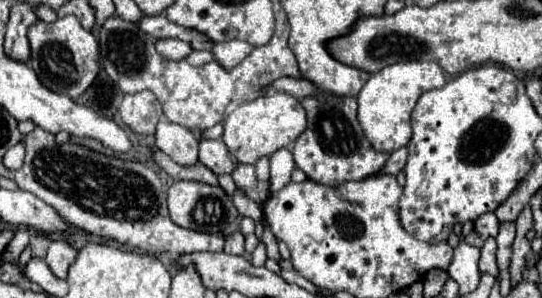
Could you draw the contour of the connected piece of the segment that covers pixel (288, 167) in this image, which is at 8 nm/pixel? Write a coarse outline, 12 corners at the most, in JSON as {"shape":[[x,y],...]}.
{"shape":[[281,148],[269,156],[269,194],[291,182],[293,154]]}

